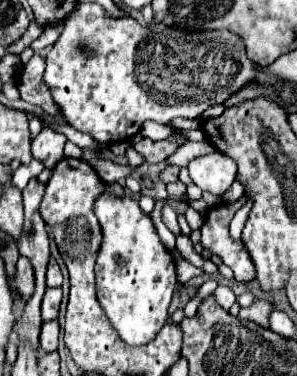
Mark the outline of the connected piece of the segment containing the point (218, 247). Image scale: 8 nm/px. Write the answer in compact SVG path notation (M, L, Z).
M246 196L234 203L221 203L212 206L206 216L204 224L200 228L200 244L216 254L232 272L236 282L250 282L256 278L256 270L252 260L246 254L246 248L240 242L234 242L228 232L228 224L234 216L234 212L245 204Z

